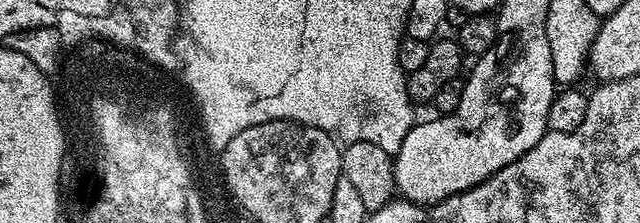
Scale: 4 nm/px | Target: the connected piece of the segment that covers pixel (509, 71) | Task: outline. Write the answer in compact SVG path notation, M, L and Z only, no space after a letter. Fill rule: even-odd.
M496 16L497 23L497 34L498 38L490 46L487 52L483 55L478 56L474 60L474 67L470 75L466 76L464 91L461 95L461 100L457 104L456 109L451 113L444 112L440 114L441 117L431 119L421 123L421 121L416 122L411 131L407 133L405 139L399 151L394 156L394 169L396 171L396 185L398 192L406 199L416 202L420 205L434 205L437 202L443 200L444 198L449 198L453 194L462 193L464 190L469 190L473 186L477 186L479 183L487 180L491 175L498 173L503 167L508 165L508 163L514 162L515 159L521 158L523 154L531 149L542 138L545 132L548 132L547 112L550 111L551 103L553 98L557 94L557 82L554 79L554 68L552 66L552 61L527 61L527 33L531 31L531 19L535 21L535 25L541 27L541 35L531 35L531 37L539 37L541 39L541 45L548 44L547 31L546 31L546 17L539 16Z

